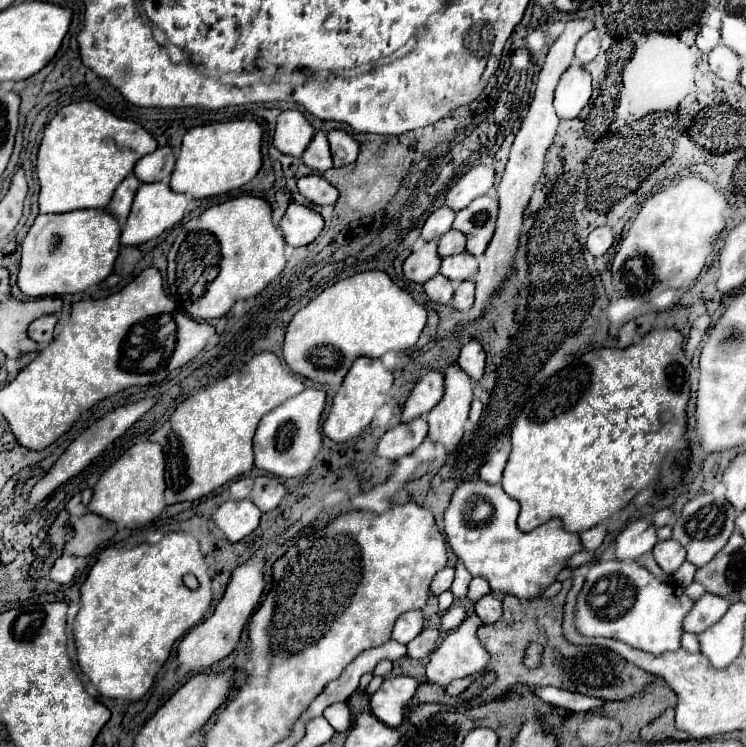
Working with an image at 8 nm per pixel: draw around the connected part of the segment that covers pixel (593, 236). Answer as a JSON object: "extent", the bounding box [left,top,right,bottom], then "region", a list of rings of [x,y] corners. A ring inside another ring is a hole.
{"extent":[586,227,614,257],"region":[[[598,227],[587,237],[586,248],[594,257],[604,255],[614,243],[614,233],[610,227]]]}

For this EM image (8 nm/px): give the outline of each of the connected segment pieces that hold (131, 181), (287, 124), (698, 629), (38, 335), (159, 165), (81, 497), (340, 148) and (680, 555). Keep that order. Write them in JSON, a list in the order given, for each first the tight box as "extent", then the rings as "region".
[{"extent":[106,175,140,225],"region":[[[134,175],[126,177],[126,179],[118,185],[118,189],[114,191],[112,201],[110,201],[108,207],[106,207],[106,209],[108,209],[108,211],[118,219],[120,225],[126,223],[126,217],[128,217],[128,213],[130,213],[132,199],[134,199],[138,187],[140,187],[140,181],[138,181]]]},{"extent":[274,111,314,157],"region":[[[282,111],[274,129],[274,147],[284,155],[300,157],[308,147],[312,135],[314,127],[306,121],[300,111]]]},{"extent":[682,593,730,633],"region":[[[704,593],[700,599],[694,601],[694,607],[688,611],[682,627],[684,633],[702,633],[710,625],[714,625],[726,611],[730,603],[726,599],[720,599],[718,595]]]},{"extent":[28,315,56,343],"region":[[[46,315],[42,319],[36,319],[30,327],[28,327],[28,335],[36,341],[36,343],[50,343],[52,341],[52,329],[56,325],[56,317],[54,315]]]},{"extent":[134,147,172,183],"region":[[[158,147],[154,153],[142,157],[136,167],[134,167],[134,175],[142,181],[142,183],[154,183],[154,181],[162,181],[164,179],[164,165],[168,161],[168,157],[172,155],[170,147]]]},{"extent":[66,489,90,517],"region":[[[84,489],[84,491],[80,491],[80,493],[76,493],[70,501],[68,501],[68,505],[66,505],[66,511],[72,515],[72,517],[78,517],[78,515],[84,515],[88,509],[86,509],[86,505],[88,505],[88,501],[90,501],[90,489]]]},{"extent":[328,129,358,167],"region":[[[334,129],[328,133],[328,143],[334,159],[334,167],[344,167],[356,161],[358,157],[358,141],[354,141],[346,131]]]},{"extent":[654,539,686,575],"region":[[[666,539],[666,541],[658,541],[654,547],[654,559],[658,563],[658,567],[666,573],[672,575],[686,559],[686,549],[674,541],[674,539]]]}]

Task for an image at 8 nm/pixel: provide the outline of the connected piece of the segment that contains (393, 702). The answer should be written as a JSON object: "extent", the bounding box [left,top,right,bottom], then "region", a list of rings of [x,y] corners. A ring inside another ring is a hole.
{"extent":[370,675,418,727],"region":[[[408,675],[384,679],[382,687],[370,699],[372,713],[382,723],[386,723],[390,727],[398,727],[404,719],[404,709],[406,709],[408,701],[412,699],[416,687],[418,687],[418,681]]]}

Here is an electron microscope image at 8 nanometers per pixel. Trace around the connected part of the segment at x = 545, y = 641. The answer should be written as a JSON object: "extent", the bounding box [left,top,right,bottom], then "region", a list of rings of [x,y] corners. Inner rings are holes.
{"extent":[478,581,652,701],"region":[[[566,581],[562,593],[550,599],[542,597],[542,599],[532,599],[532,601],[518,601],[512,595],[504,597],[502,619],[498,619],[498,623],[478,627],[478,639],[484,645],[484,649],[490,653],[488,669],[494,671],[496,675],[502,675],[502,673],[512,673],[514,667],[518,667],[518,671],[522,671],[522,683],[530,687],[552,685],[558,689],[566,689],[566,691],[574,691],[580,695],[590,695],[590,697],[606,699],[606,701],[630,697],[632,693],[636,693],[638,689],[642,689],[646,683],[652,681],[650,673],[634,667],[632,663],[624,661],[622,657],[602,647],[576,647],[562,637],[560,623],[562,623],[562,607],[564,607],[568,585],[570,583]],[[542,603],[560,603],[560,605],[542,605]],[[532,641],[544,647],[542,665],[534,671],[522,665],[524,649]]]}

